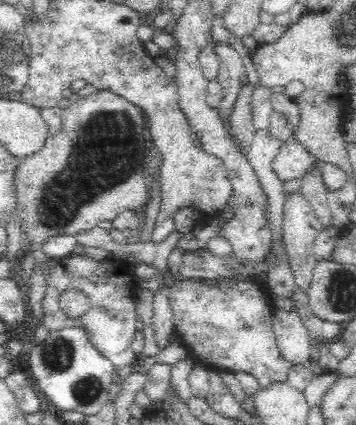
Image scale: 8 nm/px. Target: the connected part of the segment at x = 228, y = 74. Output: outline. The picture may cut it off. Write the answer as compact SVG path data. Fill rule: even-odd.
M216 43L212 46L220 59L220 72L218 72L217 81L222 88L222 95L224 95L218 104L217 112L220 113L224 131L228 132L228 136L230 136L231 117L239 98L242 83L240 76L244 74L244 67L238 51L229 44Z

